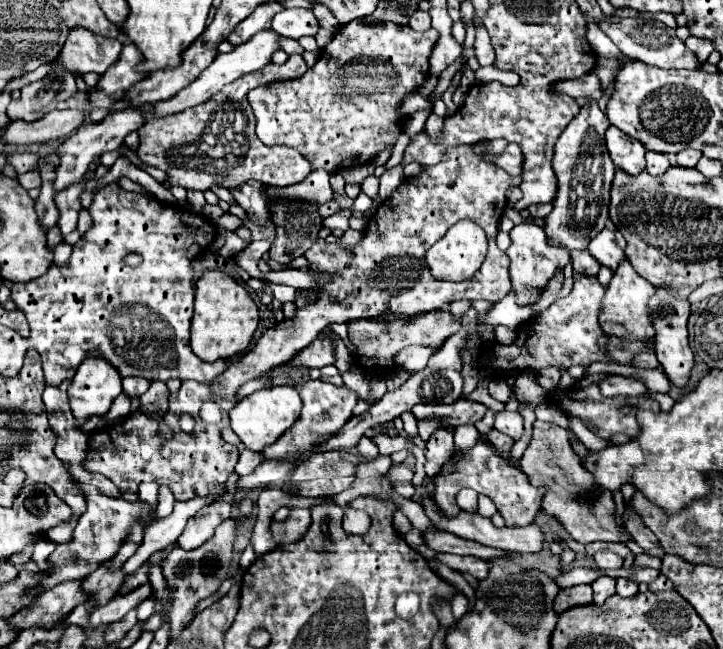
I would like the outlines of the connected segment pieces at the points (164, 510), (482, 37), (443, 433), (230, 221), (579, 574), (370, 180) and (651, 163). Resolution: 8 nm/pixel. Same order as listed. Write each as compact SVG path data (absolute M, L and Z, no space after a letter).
M160 486L160 492L158 492L158 510L156 510L156 514L158 514L158 518L166 518L170 512L172 512L172 508L174 508L174 494L170 492L170 488L168 486Z
M476 20L476 24L480 26L480 28L476 30L476 42L474 42L476 58L478 58L480 66L490 66L490 64L494 64L494 48L492 48L492 44L490 44L488 32L486 32L486 28L482 26L482 22Z
M446 428L436 430L430 436L430 440L426 442L424 454L426 454L426 460L428 460L426 466L424 466L426 474L432 476L432 478L438 476L442 466L454 456L454 436L452 436L452 432L446 430Z
M224 213L219 219L218 222L215 222L215 226L218 224L219 228L235 232L237 228L243 225L243 222L236 216L230 213Z
M572 568L570 572L564 572L558 576L558 584L562 584L562 588L570 588L576 584L592 584L600 574L606 574L606 572L598 572L590 568Z
M376 176L364 178L364 182L360 184L360 190L362 190L364 194L368 194L376 204L380 202L380 200L376 200L376 198L378 198L378 178L376 178Z
M648 150L646 152L646 170L652 174L652 176L658 176L660 172L666 172L670 168L670 162L664 154L660 152L652 152Z

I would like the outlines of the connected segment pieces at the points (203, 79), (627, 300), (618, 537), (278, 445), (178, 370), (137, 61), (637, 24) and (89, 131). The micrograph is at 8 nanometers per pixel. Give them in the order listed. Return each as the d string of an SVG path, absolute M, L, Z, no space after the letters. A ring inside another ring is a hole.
M270 28L270 30L262 30L262 32L258 32L252 40L248 40L246 44L236 46L232 52L228 52L228 54L218 54L218 56L214 58L214 62L212 62L192 84L188 84L188 86L186 86L182 92L178 92L174 98L170 98L170 100L166 100L166 102L158 102L158 104L156 104L156 114L158 114L158 116L174 114L174 112L182 112L182 110L186 110L186 108L192 108L192 106L196 106L196 104L202 104L202 100L214 96L222 86L226 86L226 84L242 78L242 76L248 74L248 72L262 70L266 64L272 62L272 54L274 54L276 50L280 50L280 38L282 38L282 36L280 36L278 32L274 32L272 28Z
M622 260L622 264L618 266L618 270L614 272L606 296L602 300L604 310L600 314L600 326L604 330L604 334L608 336L620 336L626 340L650 340L654 338L654 328L650 328L650 320L648 320L648 310L646 310L646 300L650 298L650 292L654 292L654 286L644 280L642 276L638 276L638 272L634 270L634 266L630 264L630 260Z
M536 420L532 428L532 440L522 454L520 468L522 472L526 472L532 486L544 490L542 510L550 516L560 518L576 542L590 544L590 542L604 540L604 542L628 544L632 540L632 534L626 530L626 526L618 524L616 504L610 492L602 492L602 500L598 500L598 508L594 508L594 512L586 512L586 508L578 508L578 504L570 500L570 492L582 492L582 488L590 488L592 480L590 480L590 472L586 472L580 466L580 458L572 452L568 442L568 432L564 428L550 422Z
M306 380L304 384L300 384L300 398L304 402L300 418L274 444L264 448L264 460L284 460L290 454L312 452L314 448L322 446L334 432L338 432L350 420L358 394L348 390L346 386L334 386L322 380Z
M114 182L96 192L88 212L94 220L94 226L80 238L78 244L74 244L74 252L66 268L52 264L36 282L12 284L12 300L26 314L30 324L28 344L42 356L46 384L60 386L62 380L72 378L86 356L102 356L110 360L118 368L120 376L140 376L152 382L168 382L170 378L212 382L228 368L228 362L204 362L190 350L188 344L190 316L194 310L190 262L212 242L212 230L204 230L202 218L188 210L180 212L180 206L162 204L142 194L126 192ZM128 252L140 252L144 256L142 266L126 266L122 258ZM132 306L134 318L126 318L124 312Z
M134 44L124 46L116 64L110 66L110 70L98 80L100 90L88 94L94 102L94 108L110 106L110 100L120 100L124 96L122 90L128 90L138 80L144 80L146 72L136 70L136 66L140 66L142 60L142 52Z
M606 16L598 22L598 28L620 48L620 52L632 60L646 62L650 66L666 68L666 70L700 70L704 64L698 60L694 52L686 48L686 44L676 36L676 30L668 28L658 20L642 20L642 18L620 18Z
M138 108L134 110L114 110L110 112L104 120L100 122L88 122L88 124L82 124L72 136L68 136L66 140L62 140L54 150L52 154L58 156L58 164L54 168L56 172L56 180L54 180L54 192L62 192L64 188L80 182L86 174L86 170L90 168L90 164L94 160L98 160L104 152L112 152L112 150L118 150L126 138L128 132L132 130L138 130L140 124L144 124L142 120L142 114Z

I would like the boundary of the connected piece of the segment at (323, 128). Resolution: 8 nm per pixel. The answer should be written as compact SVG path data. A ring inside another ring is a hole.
M354 20L340 26L332 42L320 52L322 58L308 68L302 78L258 86L248 94L256 116L256 136L262 142L272 142L272 146L296 148L310 160L314 170L322 168L330 174L350 166L368 164L368 160L372 162L384 148L394 148L398 136L402 134L402 124L406 120L406 116L400 112L402 100L428 80L428 58L438 38L440 34L434 28L414 32L410 26L398 26L394 22L368 26Z

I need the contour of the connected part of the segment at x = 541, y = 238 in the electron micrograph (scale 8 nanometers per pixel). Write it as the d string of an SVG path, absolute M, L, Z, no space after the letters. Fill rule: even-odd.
M526 208L520 210L520 216L524 218L524 222L512 228L510 232L512 244L506 250L506 254L510 256L510 278L512 278L512 290L518 294L516 300L518 304L528 304L538 300L538 294L544 292L556 268L564 268L568 264L570 251L567 248L550 246L546 242L546 232L538 224L534 224L534 218Z

